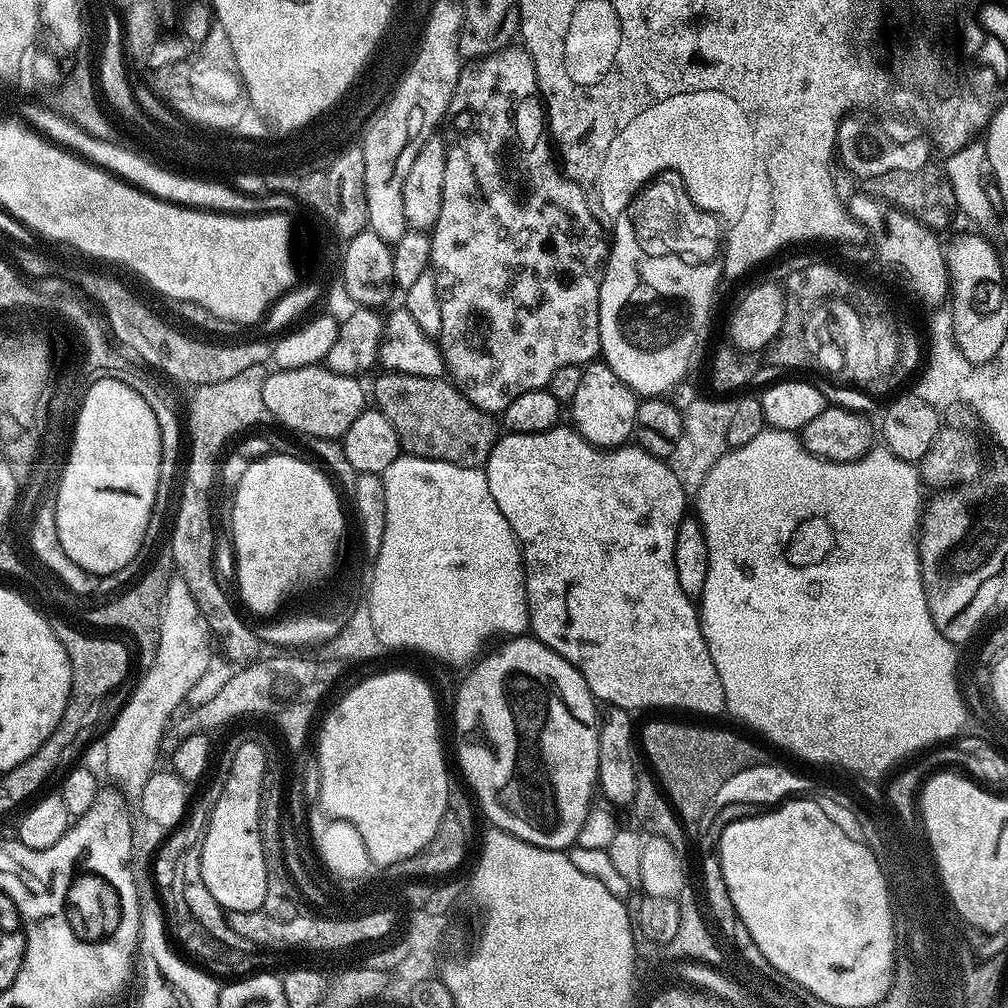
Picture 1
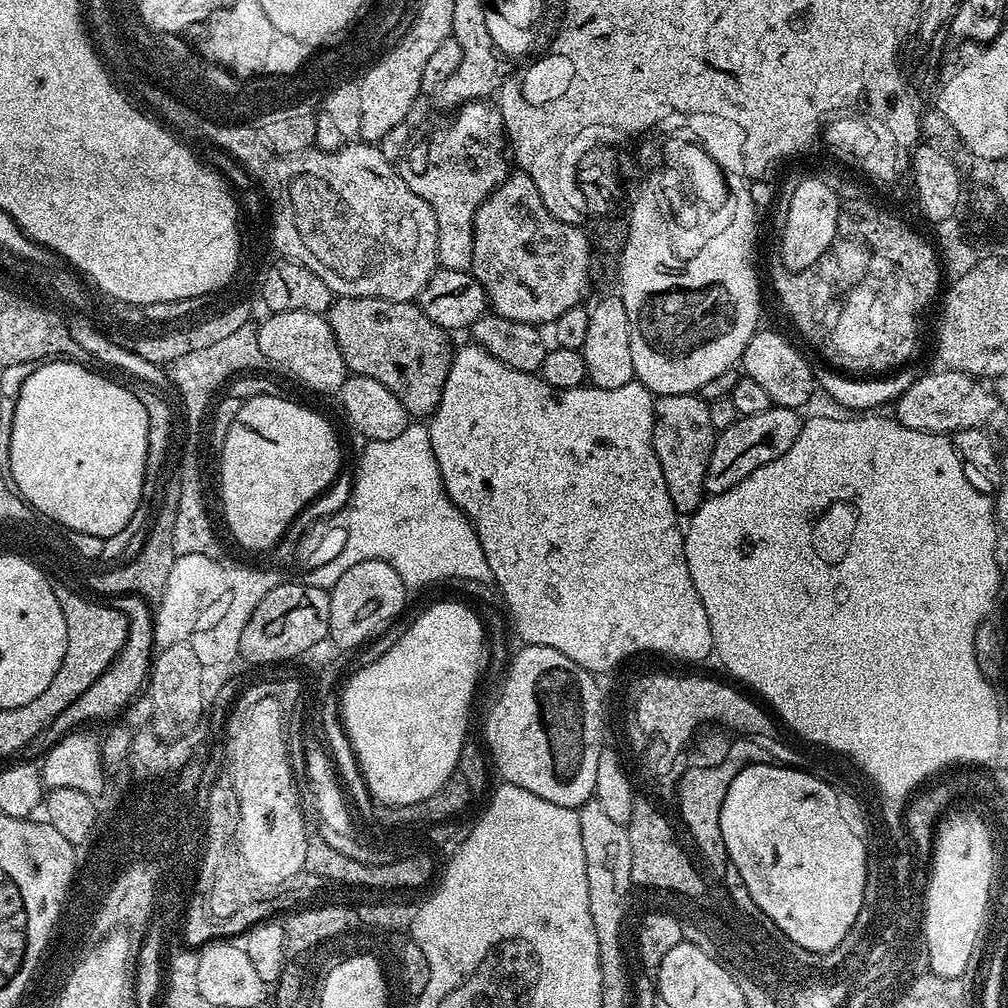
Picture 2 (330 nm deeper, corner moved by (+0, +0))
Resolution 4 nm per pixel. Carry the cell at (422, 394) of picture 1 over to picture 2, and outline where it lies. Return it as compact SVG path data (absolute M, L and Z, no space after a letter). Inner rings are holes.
M341 296L333 299L326 319L351 375L382 382L402 402L409 417L431 417L440 405L444 383L450 374L454 344L448 341L449 333L435 325L418 303L373 296Z

